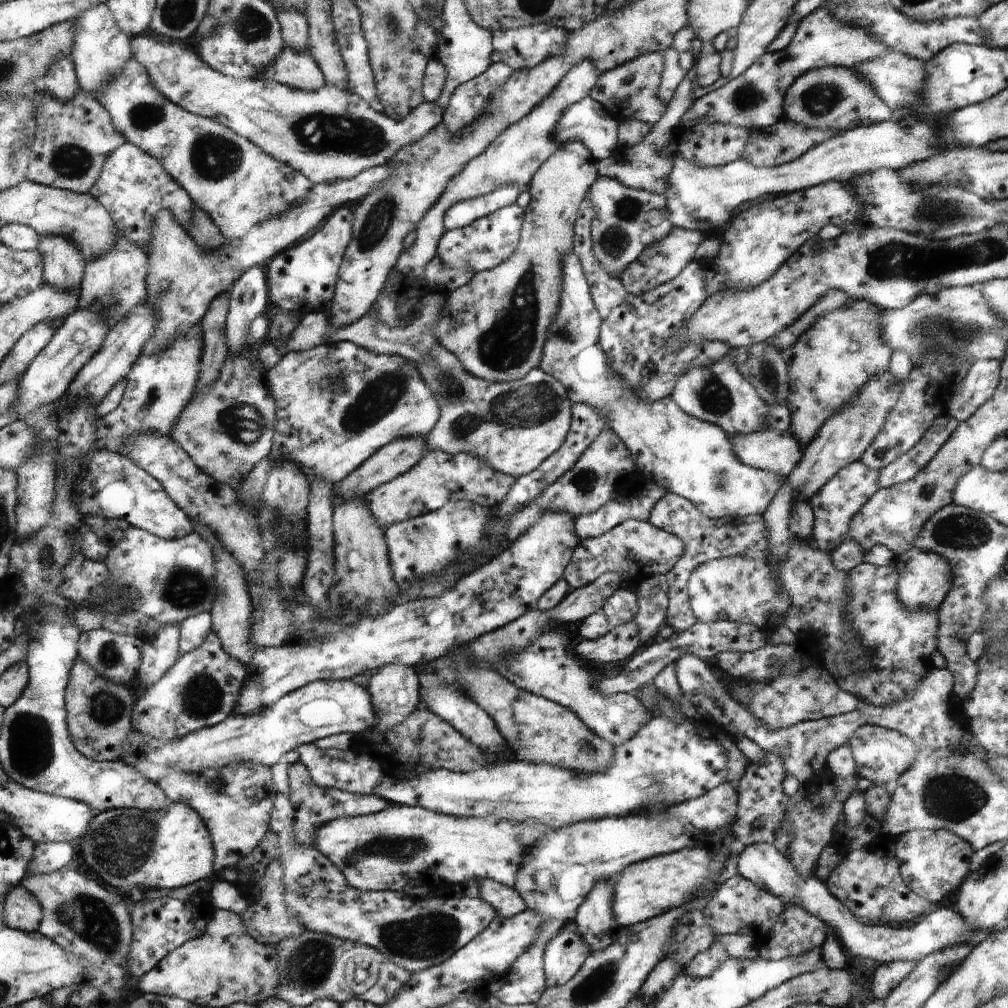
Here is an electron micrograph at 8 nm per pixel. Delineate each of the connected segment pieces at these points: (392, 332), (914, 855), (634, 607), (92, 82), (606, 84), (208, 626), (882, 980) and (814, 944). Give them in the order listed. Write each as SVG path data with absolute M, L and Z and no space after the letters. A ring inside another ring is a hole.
M446 290L426 291L422 298L422 308L415 314L413 321L404 328L388 328L386 324L382 324L378 320L376 305L372 306L366 316L362 316L354 324L340 328L340 330L330 328L327 325L327 319L323 312L310 313L299 321L294 332L290 334L290 340L286 342L286 346L288 346L286 351L307 351L309 348L314 349L332 342L348 341L380 355L403 356L411 360L441 406L439 422L436 423L434 430L426 436L428 450L439 450L446 454L452 454L452 456L462 454L462 452L464 454L470 453L483 460L484 464L488 464L494 472L501 472L516 478L527 475L529 472L535 471L540 463L554 455L566 442L572 419L570 394L568 394L567 388L560 384L559 380L556 380L556 377L545 373L540 367L528 372L522 380L510 382L489 383L480 377L472 376L472 373L463 367L463 363L455 356L455 353L440 344L437 333L434 332L436 324L440 322L440 312L444 308L446 298L448 298Z
M920 830L900 836L896 858L900 860L900 874L904 884L926 901L934 904L944 900L960 882L968 876L970 870L972 845L963 837L948 830Z
M619 589L604 603L602 608L612 628L628 624L639 614L639 600L635 592Z
M100 4L86 10L76 19L74 34L76 38L74 38L72 57L80 78L80 86L94 95L108 88L110 84L114 84L124 74L124 68L128 66L128 62L135 58L132 37L119 27L109 4Z
M663 52L640 55L626 64L604 71L596 88L592 88L591 97L599 101L616 120L634 118L654 125L663 118L664 112L667 112L667 105L659 97L664 70L666 70L666 62Z
M212 611L202 612L202 614L187 618L181 625L181 654L185 655L200 648L206 642L206 639L213 634L215 630L214 622Z
M897 960L880 963L880 968L874 972L872 978L872 996L884 1000L904 979L917 968L920 961Z
M788 904L770 934L759 943L759 956L777 961L789 956L806 954L821 948L827 940L828 926L802 906Z

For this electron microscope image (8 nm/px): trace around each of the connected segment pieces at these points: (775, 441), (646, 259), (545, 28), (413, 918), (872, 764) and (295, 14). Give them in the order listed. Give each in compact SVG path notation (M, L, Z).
M789 428L728 436L736 456L748 466L786 478L802 462L804 447Z
M672 227L668 232L668 236L664 236L662 240L658 240L656 244L650 244L648 248L644 248L644 252L634 263L628 264L626 272L620 274L619 279L624 286L628 286L628 292L634 296L640 296L645 292L654 290L656 286L662 286L666 282L670 282L676 278L682 269L694 260L696 249L702 240L705 239L708 232L700 232L686 230L685 228Z
M544 23L491 34L492 48L514 71L536 68L547 58L564 54L568 38L566 30Z
M289 792L276 796L270 826L280 836L280 858L288 862L284 866L284 888L288 908L296 915L298 924L306 931L379 949L408 972L419 973L450 959L486 931L498 914L480 895L414 898L404 891L362 892L352 888L329 857L296 840L296 804L290 800Z
M879 725L860 726L847 742L852 750L852 758L856 763L856 772L860 777L870 780L872 784L891 784L907 771L908 766L916 760L918 748L910 738L900 732L888 731Z
M294 8L275 10L279 23L282 25L283 40L286 46L295 48L298 52L308 52L308 27L305 13Z

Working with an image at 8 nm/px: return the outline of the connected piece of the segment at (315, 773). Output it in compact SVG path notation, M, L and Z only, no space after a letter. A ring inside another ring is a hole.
M305 744L298 748L297 758L302 764L307 765L311 773L312 782L320 785L320 788L335 788L342 792L357 794L360 796L374 795L374 792L380 788L385 767L379 762L377 756L358 755L354 750L341 751L339 749L318 748L316 744Z

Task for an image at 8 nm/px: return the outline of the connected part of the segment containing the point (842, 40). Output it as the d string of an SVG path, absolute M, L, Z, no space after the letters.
M825 5L818 7L798 23L790 44L784 50L763 55L742 75L727 78L726 84L711 88L708 94L694 101L692 108L682 116L681 124L684 127L698 123L732 124L748 131L768 128L786 118L783 106L786 91L805 72L828 65L854 69L858 64L888 52L892 50L884 46L882 40L876 40L862 28L854 28L844 20L838 20Z

